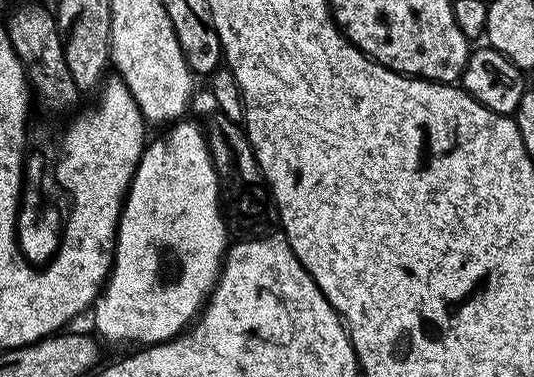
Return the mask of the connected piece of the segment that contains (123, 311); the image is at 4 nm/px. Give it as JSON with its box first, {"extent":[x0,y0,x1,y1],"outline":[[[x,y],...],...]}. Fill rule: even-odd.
{"extent":[93,118,229,346],"outline":[[[187,118],[172,123],[167,130],[164,140],[155,140],[152,144],[150,141],[143,149],[131,185],[127,188],[127,195],[123,197],[123,210],[119,213],[119,229],[115,235],[115,260],[111,263],[111,275],[93,305],[96,328],[94,331],[111,344],[150,346],[174,340],[202,313],[203,305],[219,283],[219,274],[223,271],[223,261],[229,247],[229,229],[224,213],[219,213],[221,189],[219,175],[215,173],[209,137],[200,125],[198,128],[197,125],[190,124]],[[165,246],[171,246],[179,254],[185,276],[179,278],[179,284],[161,284],[157,294],[157,254],[159,248]]]}

